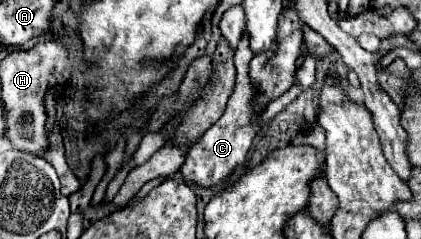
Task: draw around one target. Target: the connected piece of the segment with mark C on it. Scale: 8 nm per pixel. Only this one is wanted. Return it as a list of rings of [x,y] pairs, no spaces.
[[[244,32],[244,38],[242,38],[240,46],[236,48],[236,56],[234,56],[236,88],[234,88],[232,96],[228,98],[228,104],[226,104],[226,110],[224,110],[222,118],[210,130],[206,130],[202,140],[198,140],[192,146],[192,150],[188,152],[186,160],[180,168],[180,174],[186,182],[194,182],[200,188],[212,188],[212,186],[224,182],[234,172],[236,166],[244,164],[246,154],[252,146],[252,138],[258,132],[258,126],[256,126],[256,114],[258,112],[252,112],[252,106],[250,106],[250,100],[252,100],[252,94],[254,94],[254,88],[252,88],[250,78],[248,78],[250,58],[252,58],[252,50],[248,46],[248,34]]]

